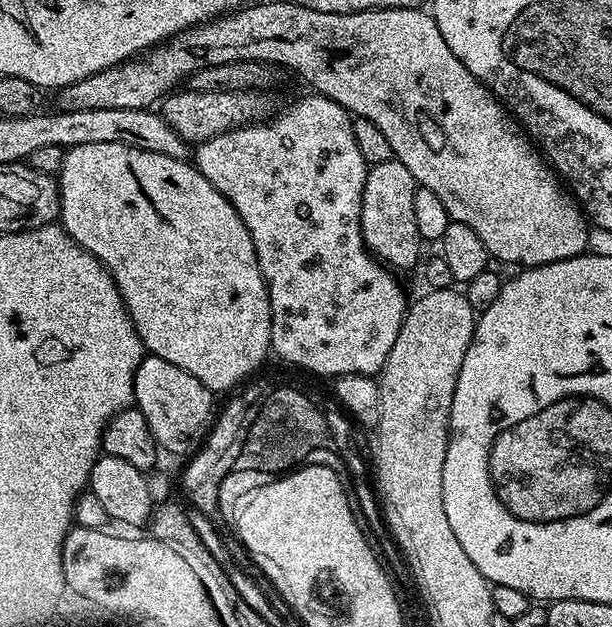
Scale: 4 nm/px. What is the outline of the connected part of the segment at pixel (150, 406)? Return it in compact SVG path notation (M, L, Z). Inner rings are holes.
M143 357L136 379L136 409L148 420L154 441L170 454L190 456L203 445L216 422L215 391L208 389L196 376L168 364L168 360Z

